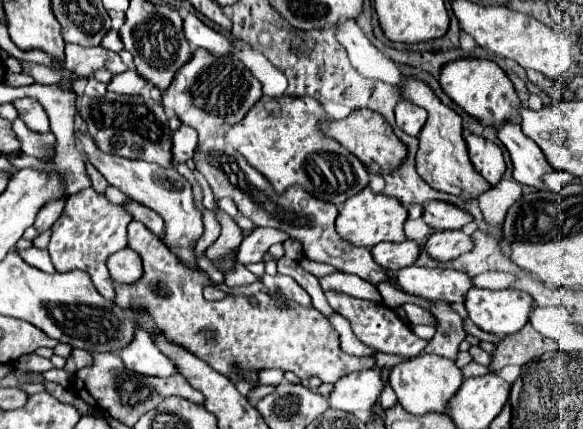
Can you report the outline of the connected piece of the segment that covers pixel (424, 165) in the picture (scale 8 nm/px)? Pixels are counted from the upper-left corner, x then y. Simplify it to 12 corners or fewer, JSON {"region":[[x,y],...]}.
{"region":[[422,79],[400,95],[428,111],[416,171],[430,187],[478,197],[490,189],[470,165],[462,117]]}

